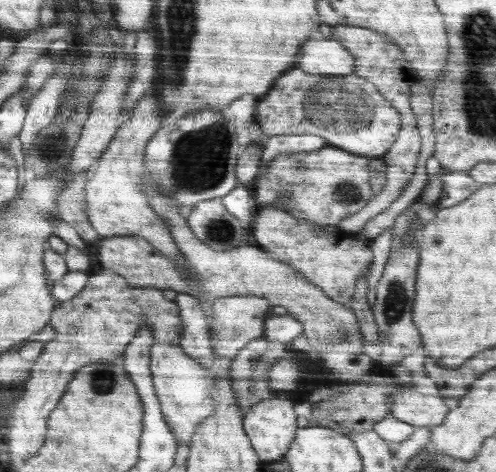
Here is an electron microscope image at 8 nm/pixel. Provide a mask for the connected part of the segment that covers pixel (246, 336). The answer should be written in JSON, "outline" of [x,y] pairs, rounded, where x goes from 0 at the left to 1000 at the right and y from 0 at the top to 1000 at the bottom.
{"outline":[[[480,625],[435,636],[433,646],[427,648],[431,669],[427,669],[425,697],[431,710],[429,731],[442,765],[466,767],[488,735],[530,712],[530,678],[544,650],[544,638],[520,625]]]}

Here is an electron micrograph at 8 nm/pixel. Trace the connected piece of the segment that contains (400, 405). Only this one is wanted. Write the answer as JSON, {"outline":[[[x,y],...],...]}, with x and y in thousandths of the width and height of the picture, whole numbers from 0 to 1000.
{"outline":[[[835,820],[804,822],[786,835],[790,860],[786,860],[784,877],[794,886],[829,898],[833,905],[869,907],[891,900],[903,883],[907,864],[895,854],[889,839],[873,839],[849,835]]]}

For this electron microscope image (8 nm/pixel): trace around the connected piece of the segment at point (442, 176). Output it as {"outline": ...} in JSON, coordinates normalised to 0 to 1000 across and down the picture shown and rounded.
{"outline":[[[867,331],[855,345],[851,358],[869,377],[891,381],[893,405],[887,424],[879,428],[881,441],[905,443],[907,436],[927,432],[940,424],[968,392],[935,362],[903,362],[887,350],[879,333]]]}

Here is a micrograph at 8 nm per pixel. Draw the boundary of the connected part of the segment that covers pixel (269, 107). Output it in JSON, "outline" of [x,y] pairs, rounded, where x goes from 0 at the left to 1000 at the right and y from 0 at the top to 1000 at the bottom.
{"outline":[[[595,142],[558,165],[560,182],[522,208],[514,258],[542,290],[629,282],[732,333],[772,333],[806,282],[808,237],[758,184],[722,159],[629,159]]]}

